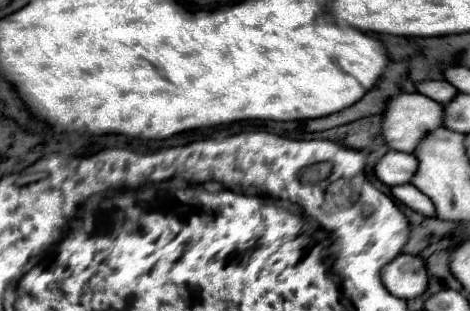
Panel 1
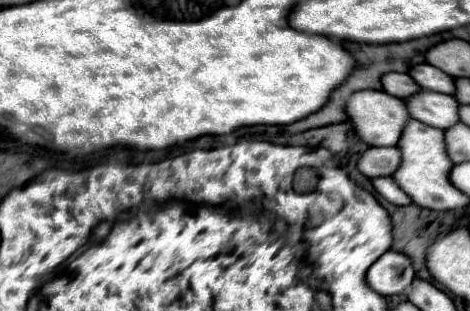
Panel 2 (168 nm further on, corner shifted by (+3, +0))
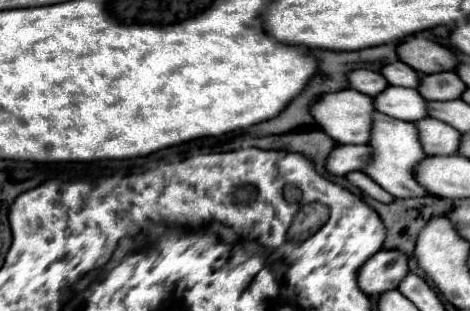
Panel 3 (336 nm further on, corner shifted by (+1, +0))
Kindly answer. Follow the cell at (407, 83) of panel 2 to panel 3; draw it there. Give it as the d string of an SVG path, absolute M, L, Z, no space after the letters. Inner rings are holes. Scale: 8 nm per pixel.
M354 70L352 74L348 74L348 80L350 80L350 88L358 92L366 92L368 96L378 96L390 86L380 72L372 72L372 70Z

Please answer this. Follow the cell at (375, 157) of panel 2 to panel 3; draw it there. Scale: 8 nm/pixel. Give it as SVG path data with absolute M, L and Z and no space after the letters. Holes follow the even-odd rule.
M338 146L332 150L326 170L330 174L350 174L354 170L362 170L372 160L370 146Z

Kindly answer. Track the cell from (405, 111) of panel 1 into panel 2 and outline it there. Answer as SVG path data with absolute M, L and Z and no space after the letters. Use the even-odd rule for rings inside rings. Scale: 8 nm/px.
M360 90L346 102L346 114L362 142L398 142L408 110L402 98L380 90Z

